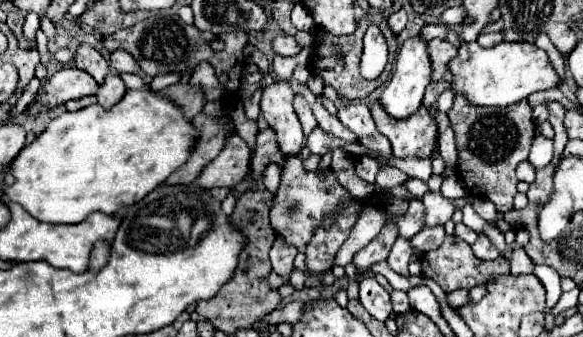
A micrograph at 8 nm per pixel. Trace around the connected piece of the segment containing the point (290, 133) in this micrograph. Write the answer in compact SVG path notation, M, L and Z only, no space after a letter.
M274 81L272 85L264 87L260 103L262 115L268 121L268 125L274 129L278 147L286 157L300 153L304 145L302 127L292 109L292 99L294 93L290 89L290 83Z

